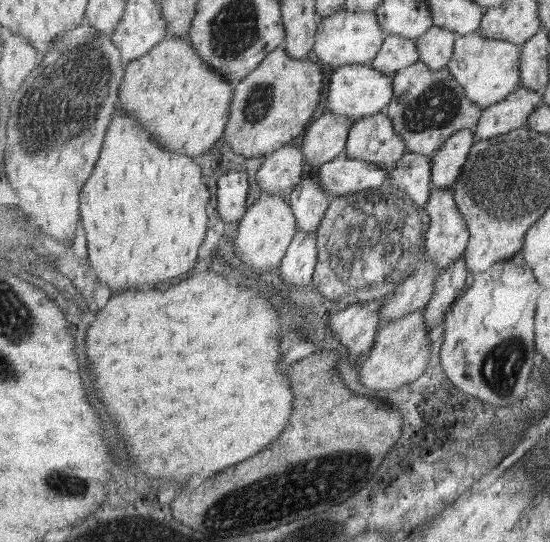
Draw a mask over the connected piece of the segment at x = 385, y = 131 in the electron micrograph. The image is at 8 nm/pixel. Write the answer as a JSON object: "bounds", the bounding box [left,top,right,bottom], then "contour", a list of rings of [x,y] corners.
{"bounds":[345,112,407,170],"contour":[[[384,112],[353,123],[345,154],[349,159],[373,161],[381,169],[392,170],[407,153],[407,143]]]}

